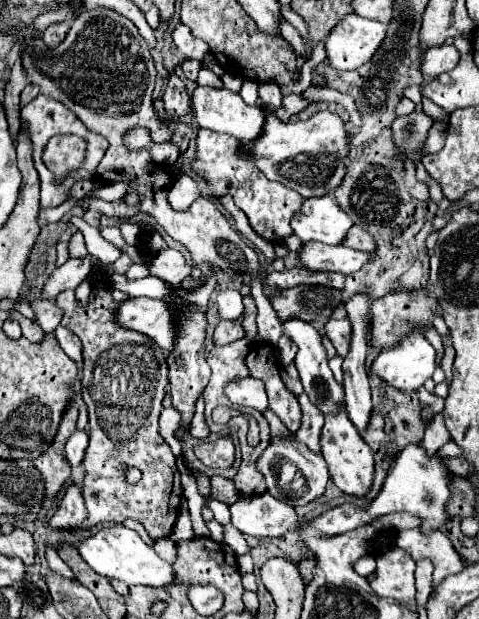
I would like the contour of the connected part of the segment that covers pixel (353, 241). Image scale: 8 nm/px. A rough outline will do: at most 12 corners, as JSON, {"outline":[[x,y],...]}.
{"outline":[[359,225],[349,229],[343,245],[375,251],[375,239]]}

